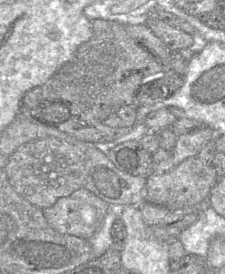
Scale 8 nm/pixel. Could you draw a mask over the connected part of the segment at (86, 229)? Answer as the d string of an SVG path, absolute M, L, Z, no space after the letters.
M82 187L42 210L57 232L89 240L102 226L109 203Z

